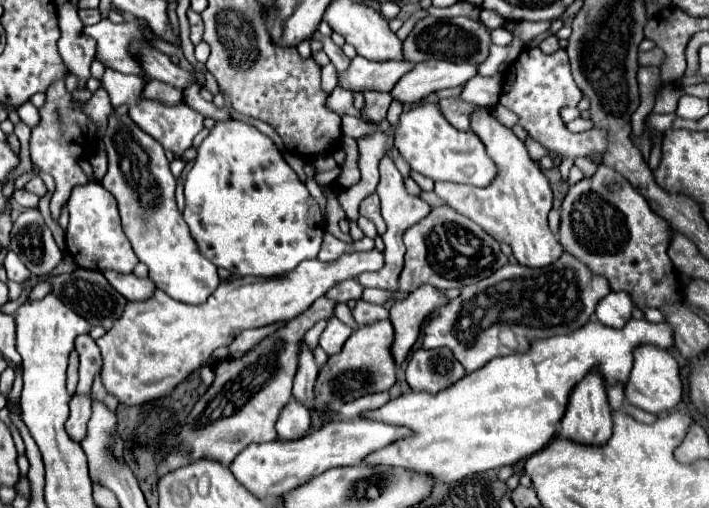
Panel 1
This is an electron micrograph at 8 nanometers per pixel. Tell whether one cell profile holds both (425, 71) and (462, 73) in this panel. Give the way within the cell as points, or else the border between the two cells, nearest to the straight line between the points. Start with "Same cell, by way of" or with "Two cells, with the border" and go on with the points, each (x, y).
Same cell, by way of (444, 72)

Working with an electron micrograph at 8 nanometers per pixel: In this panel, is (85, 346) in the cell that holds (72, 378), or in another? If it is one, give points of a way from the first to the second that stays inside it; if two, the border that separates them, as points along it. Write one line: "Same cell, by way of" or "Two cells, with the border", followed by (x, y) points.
Two cells, with the border (74, 350), (77, 350), (78, 358), (80, 361), (79, 382), (78, 384), (76, 384), (76, 392)

